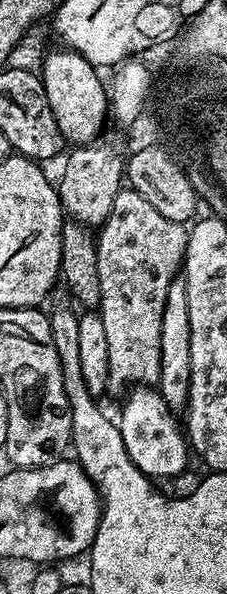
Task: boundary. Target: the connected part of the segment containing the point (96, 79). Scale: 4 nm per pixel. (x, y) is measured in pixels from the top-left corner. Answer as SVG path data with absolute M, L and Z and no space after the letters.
M70 50L60 51L51 52L44 58L41 79L64 141L82 146L99 139L104 131L103 123L109 120L109 92L105 80L98 76L100 73L97 68L82 54Z

